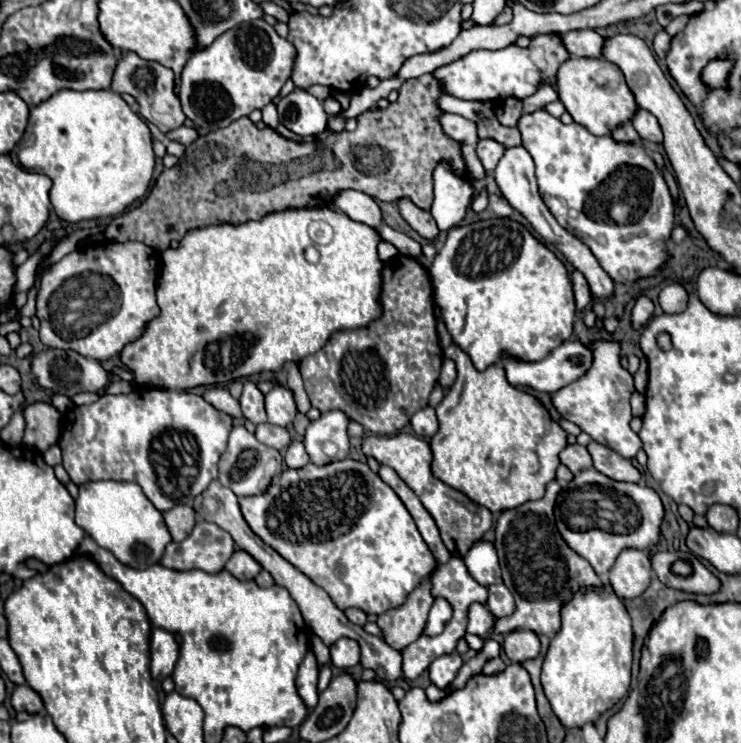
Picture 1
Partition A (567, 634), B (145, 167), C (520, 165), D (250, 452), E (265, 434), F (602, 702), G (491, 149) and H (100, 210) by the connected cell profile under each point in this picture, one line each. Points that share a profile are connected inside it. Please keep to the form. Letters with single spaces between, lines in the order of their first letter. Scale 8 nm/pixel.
A F
B H
C
D
E
G

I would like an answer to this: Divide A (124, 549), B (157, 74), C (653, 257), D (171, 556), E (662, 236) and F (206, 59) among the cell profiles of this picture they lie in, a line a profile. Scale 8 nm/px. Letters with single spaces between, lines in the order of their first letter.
A
B
C E
D
F

